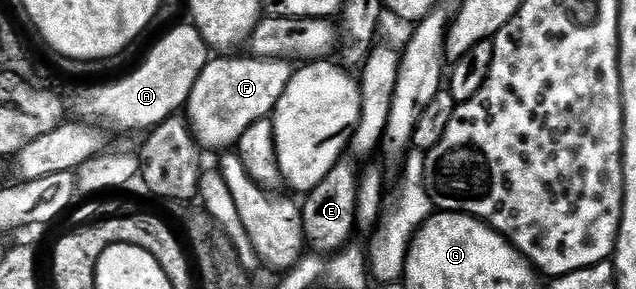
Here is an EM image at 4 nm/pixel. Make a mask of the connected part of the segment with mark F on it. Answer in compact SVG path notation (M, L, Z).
M236 55L213 56L188 96L186 113L205 150L227 150L239 142L250 123L271 118L294 72L293 62L283 57L232 56Z

